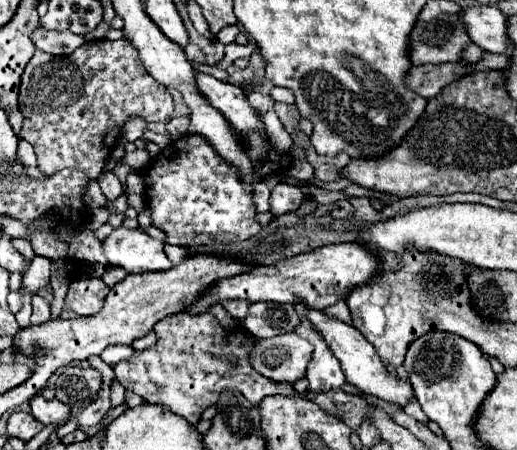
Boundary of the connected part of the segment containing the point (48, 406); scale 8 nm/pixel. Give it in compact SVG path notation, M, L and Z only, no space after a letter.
M34 396L30 398L30 410L34 414L36 420L40 420L44 426L64 420L70 414L70 408L66 404L62 404L60 400L44 400L42 396Z

